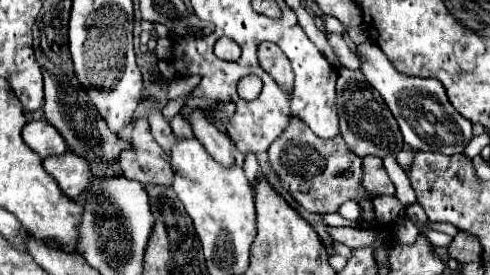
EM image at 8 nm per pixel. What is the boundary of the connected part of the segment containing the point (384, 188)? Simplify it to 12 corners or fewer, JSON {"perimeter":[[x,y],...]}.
{"perimeter":[[363,159],[363,185],[375,195],[395,195],[383,159]]}

